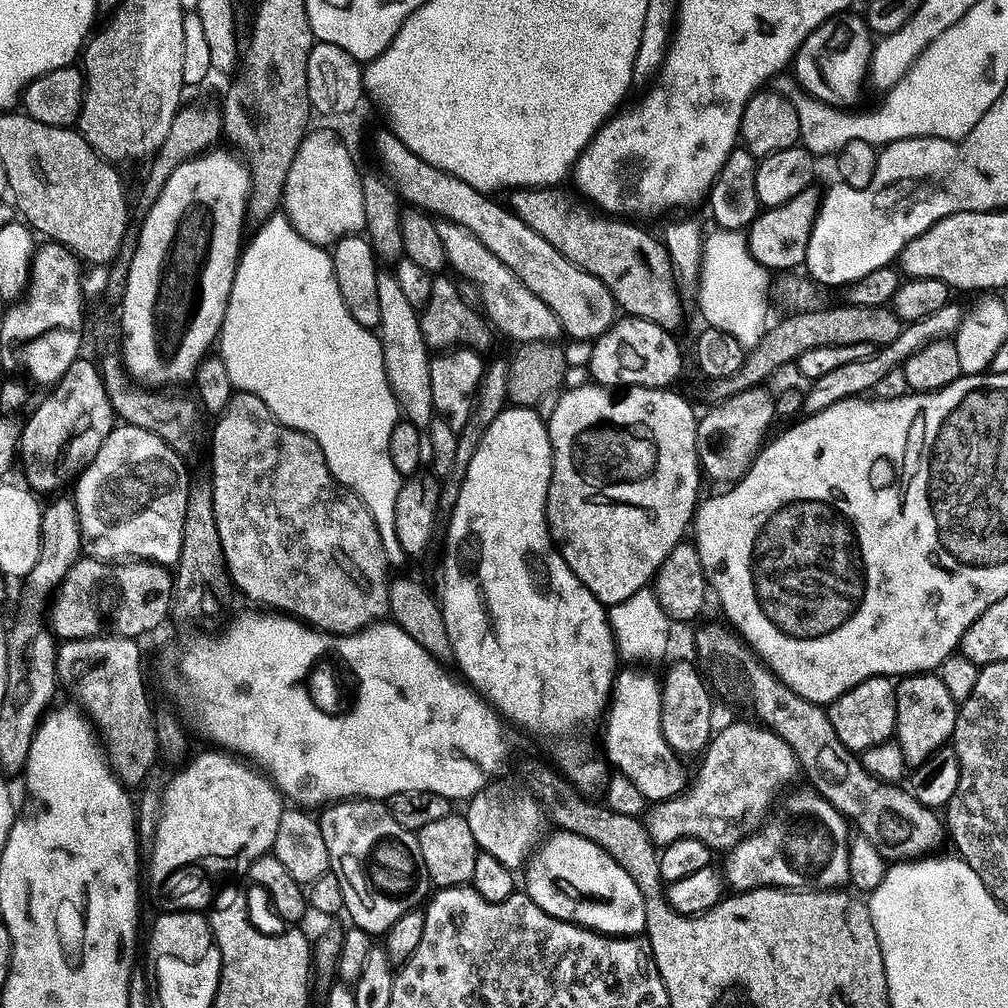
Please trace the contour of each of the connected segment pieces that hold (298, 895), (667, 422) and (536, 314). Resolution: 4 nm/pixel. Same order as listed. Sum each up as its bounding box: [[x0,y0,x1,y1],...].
[[250,854,345,994],[547,386,702,606],[436,221,563,344]]

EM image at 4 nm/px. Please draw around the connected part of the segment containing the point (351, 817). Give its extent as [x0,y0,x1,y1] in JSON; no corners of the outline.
[318,800,430,938]

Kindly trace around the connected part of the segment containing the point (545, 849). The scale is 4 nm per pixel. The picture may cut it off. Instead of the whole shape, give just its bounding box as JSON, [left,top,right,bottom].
[526,831,646,937]

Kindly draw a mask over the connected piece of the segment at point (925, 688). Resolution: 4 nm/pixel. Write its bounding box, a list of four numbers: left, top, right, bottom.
[895,672,958,770]

